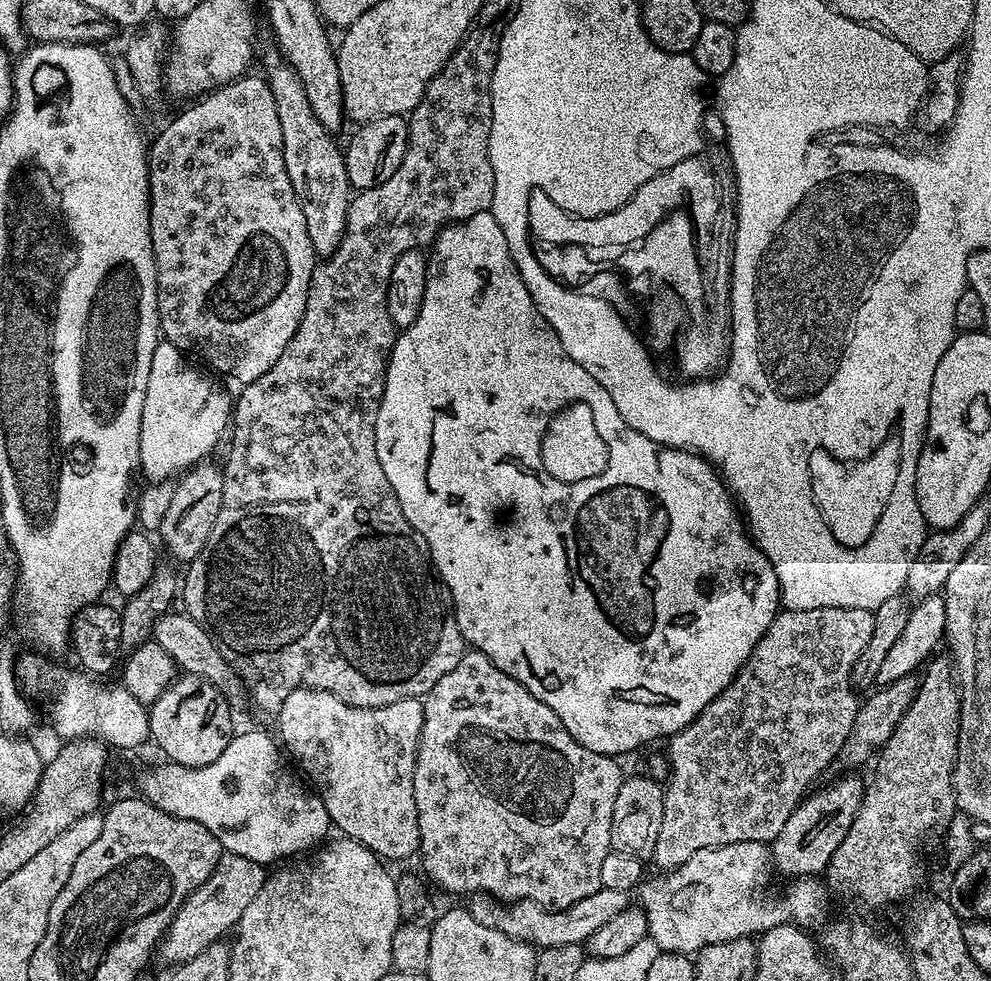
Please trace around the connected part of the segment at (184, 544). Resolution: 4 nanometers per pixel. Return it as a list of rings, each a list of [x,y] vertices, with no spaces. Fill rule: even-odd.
[[[201,462],[195,465],[175,481],[170,506],[167,507],[165,517],[162,518],[158,540],[160,537],[159,543],[162,548],[164,543],[165,550],[176,560],[190,562],[198,558],[198,554],[202,554],[202,546],[206,546],[206,538],[210,538],[210,530],[214,530],[218,510],[222,506],[224,473],[219,463],[208,463]]]

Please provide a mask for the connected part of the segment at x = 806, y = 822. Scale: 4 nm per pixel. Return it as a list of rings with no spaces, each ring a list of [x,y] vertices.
[[[844,774],[837,784],[820,788],[813,796],[811,793],[797,804],[794,814],[786,818],[786,826],[782,826],[770,841],[770,860],[775,871],[777,868],[787,878],[819,877],[827,873],[830,858],[842,844],[842,838],[846,836],[864,797],[865,781],[852,775],[856,774]]]

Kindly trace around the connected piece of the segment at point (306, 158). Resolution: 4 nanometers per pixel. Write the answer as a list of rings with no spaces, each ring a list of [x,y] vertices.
[[[279,55],[276,56],[268,60],[272,69],[266,72],[266,79],[270,86],[270,94],[274,98],[274,106],[278,110],[278,126],[282,126],[286,174],[290,174],[290,186],[294,186],[294,194],[302,206],[302,218],[306,218],[306,234],[310,234],[310,242],[314,246],[317,257],[327,258],[334,254],[334,250],[344,237],[348,206],[354,195],[354,189],[352,183],[348,181],[341,145],[336,145],[332,141],[335,140],[333,133],[328,132],[326,126],[318,122],[318,118],[314,118],[314,110],[310,110],[306,90],[302,90],[302,80],[298,78],[292,65],[282,62]]]

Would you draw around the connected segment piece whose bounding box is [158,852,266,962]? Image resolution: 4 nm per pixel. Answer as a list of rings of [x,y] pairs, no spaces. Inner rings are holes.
[[[224,852],[218,866],[214,866],[212,876],[202,886],[194,889],[184,899],[184,905],[177,910],[176,917],[169,922],[168,928],[158,945],[158,952],[172,962],[183,962],[198,955],[206,946],[217,943],[224,935],[235,929],[236,923],[246,914],[246,906],[254,902],[254,894],[262,890],[266,879],[265,865],[250,862],[233,852]]]

